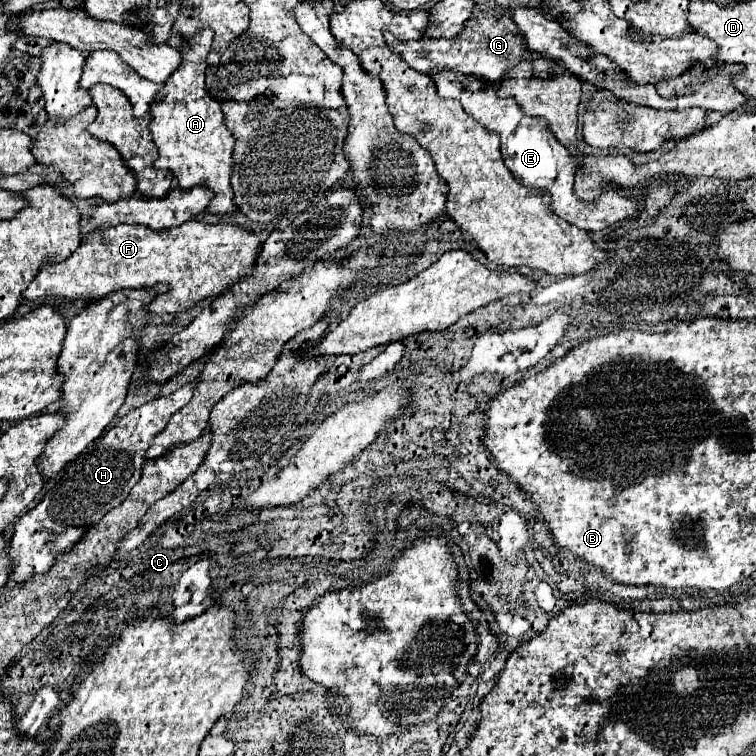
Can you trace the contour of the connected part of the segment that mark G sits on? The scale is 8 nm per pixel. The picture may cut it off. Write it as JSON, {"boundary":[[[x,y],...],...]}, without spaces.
{"boundary":[[[497,11],[475,15],[473,19],[469,19],[469,23],[465,23],[463,33],[451,39],[425,37],[413,43],[397,43],[391,35],[385,35],[385,37],[389,39],[389,47],[393,47],[393,51],[397,51],[409,63],[409,67],[421,73],[439,73],[449,69],[449,71],[459,71],[463,75],[475,75],[491,83],[501,83],[509,69],[513,69],[519,61],[529,59],[533,63],[533,73],[537,77],[541,79],[549,77],[551,61],[527,49],[525,37],[517,31],[515,23],[507,15],[497,15]]]}

